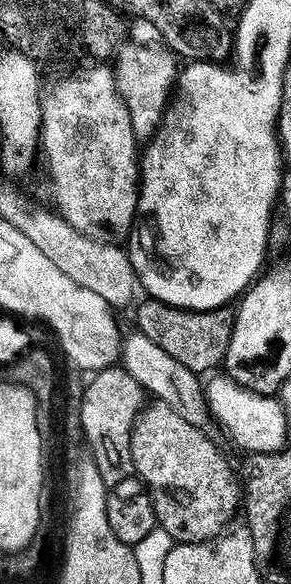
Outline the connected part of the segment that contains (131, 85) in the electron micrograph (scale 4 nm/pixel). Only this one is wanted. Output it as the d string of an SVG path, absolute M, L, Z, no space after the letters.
M126 41L117 48L115 61L111 66L113 79L117 82L117 91L121 93L127 112L131 116L131 128L137 133L138 139L148 140L157 133L157 130L161 127L161 121L165 119L165 107L170 105L171 95L175 90L175 83L179 73L179 65L177 66L177 64L179 62L165 48L156 50L153 46L136 46L135 43L128 42Z

